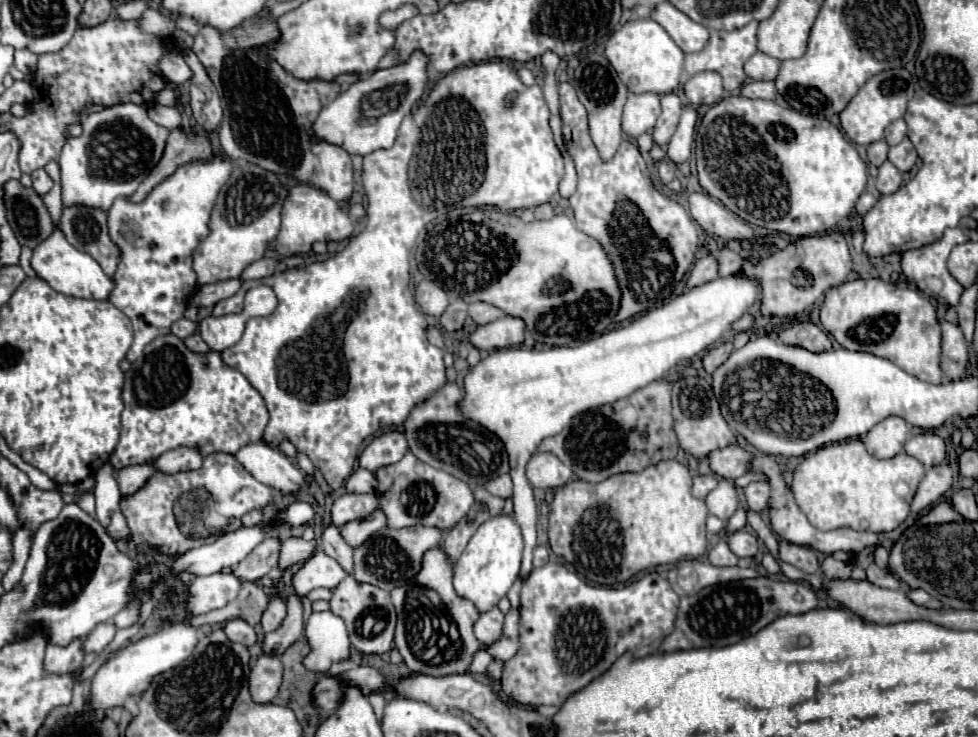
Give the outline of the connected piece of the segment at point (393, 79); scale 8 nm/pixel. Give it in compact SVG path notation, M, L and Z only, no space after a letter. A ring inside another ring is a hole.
M414 52L406 64L398 64L388 70L378 70L368 80L360 80L352 84L346 92L342 92L336 100L326 104L318 118L312 124L312 132L316 140L324 140L328 144L336 144L344 148L350 156L366 156L382 148L392 148L398 138L398 128L402 118L410 114L412 106L424 94L426 86L426 64L428 58L422 52Z

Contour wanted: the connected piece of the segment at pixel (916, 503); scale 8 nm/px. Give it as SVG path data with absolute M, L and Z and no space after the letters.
M946 462L942 466L932 466L930 470L926 470L912 500L912 508L910 508L912 514L920 514L930 504L940 500L942 494L950 490L950 486L952 486L952 468Z

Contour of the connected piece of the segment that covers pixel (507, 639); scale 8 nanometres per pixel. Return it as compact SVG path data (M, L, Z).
M510 610L506 614L506 622L504 622L504 634L498 642L494 642L494 646L488 648L488 652L502 660L508 662L510 658L514 658L520 650L520 634L518 634L518 626L520 626L520 612L518 610Z

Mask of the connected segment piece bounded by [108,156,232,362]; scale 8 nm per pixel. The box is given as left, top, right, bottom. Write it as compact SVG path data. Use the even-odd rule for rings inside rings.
M220 156L206 162L190 162L160 182L142 204L118 198L108 210L108 234L120 248L120 264L108 302L122 310L132 322L134 344L126 356L130 362L138 360L154 338L168 334L170 326L184 316L196 290L192 250L208 234L214 198L230 172L232 164Z

